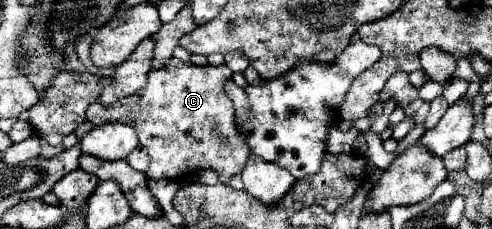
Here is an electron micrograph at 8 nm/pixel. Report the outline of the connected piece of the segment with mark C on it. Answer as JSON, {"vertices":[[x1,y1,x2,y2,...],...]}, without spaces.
{"vertices":[[171,58,163,68,159,70,151,70,149,72,149,80,147,86,141,88,137,94,131,94,119,102,115,102,112,106,107,104,91,104,87,108,85,120,91,122,93,126,101,126,107,122,121,122,121,124,129,124,135,128,137,136,139,136,139,144,147,148,149,156,151,156,151,164,149,170,145,172,147,178,151,180,189,180,193,174,197,174,203,168,211,168,217,170,221,176,221,182,227,184,229,176,239,174,243,170,243,164,249,158,247,146,243,144,243,140,239,140,239,132,235,132,235,110,233,110,233,102,229,100,227,92,223,90,225,82,231,78,231,70,221,64,221,66,197,66,193,62,181,62,177,58]]}

